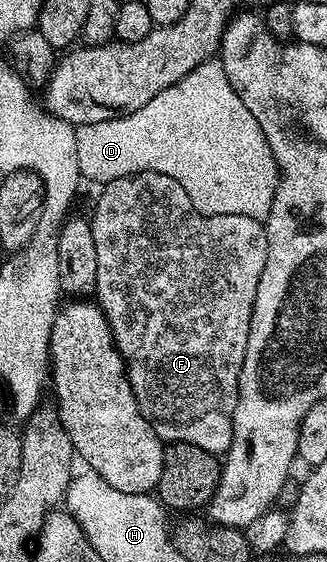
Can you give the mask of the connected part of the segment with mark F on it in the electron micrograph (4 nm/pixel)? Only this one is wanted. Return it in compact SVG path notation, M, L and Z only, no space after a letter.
M158 172L135 173L131 174L129 177L115 178L114 181L104 185L100 191L102 191L101 197L98 198L97 205L93 208L93 216L91 215L93 233L95 234L95 255L97 255L99 261L95 300L101 309L101 313L107 318L115 346L119 350L119 354L125 360L125 373L129 375L131 390L135 394L135 402L139 406L141 416L147 418L147 422L153 427L155 434L163 442L191 442L191 446L199 446L203 450L207 450L214 454L224 454L228 452L231 446L231 438L233 437L233 415L235 414L237 395L239 394L239 374L243 370L243 354L247 354L247 334L251 330L251 314L255 306L255 290L259 290L259 278L263 278L263 266L267 262L267 234L265 233L264 223L255 218L247 218L243 214L204 216L202 212L196 212L192 204L179 195L179 189L175 182L175 178L167 178L167 174L159 174Z

